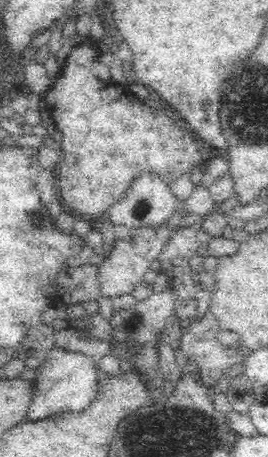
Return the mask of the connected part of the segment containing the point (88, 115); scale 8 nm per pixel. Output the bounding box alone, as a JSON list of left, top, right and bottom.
[44,37,201,224]

